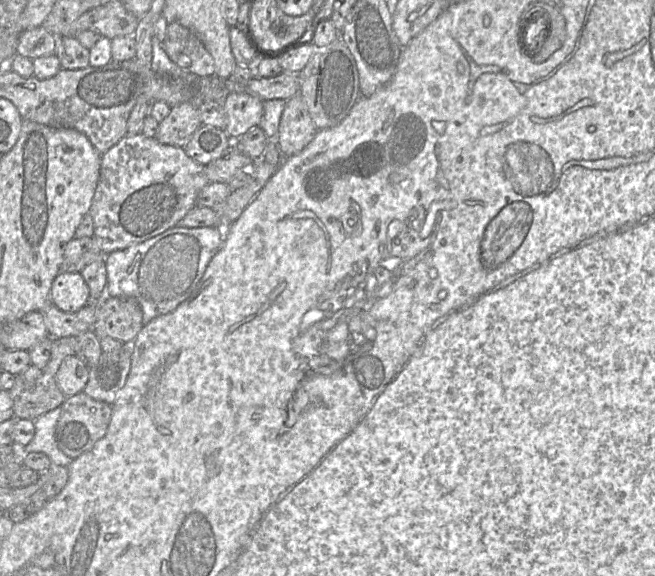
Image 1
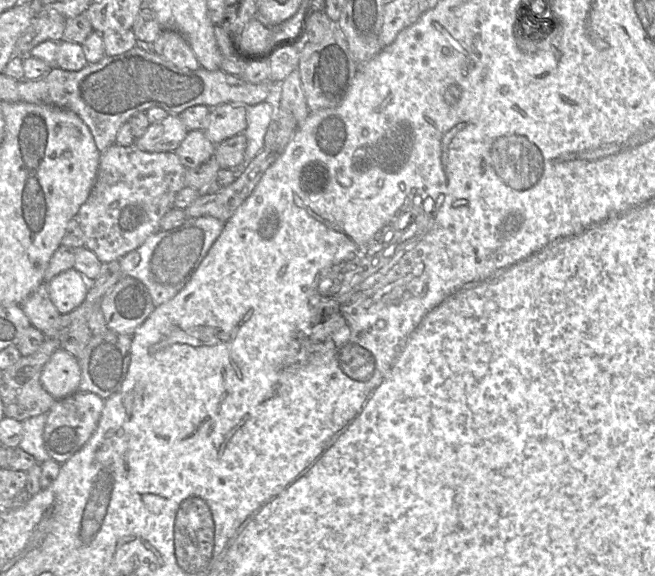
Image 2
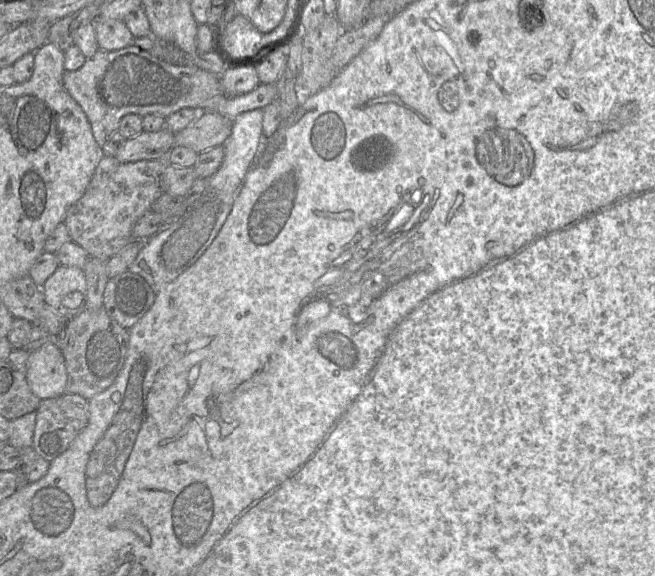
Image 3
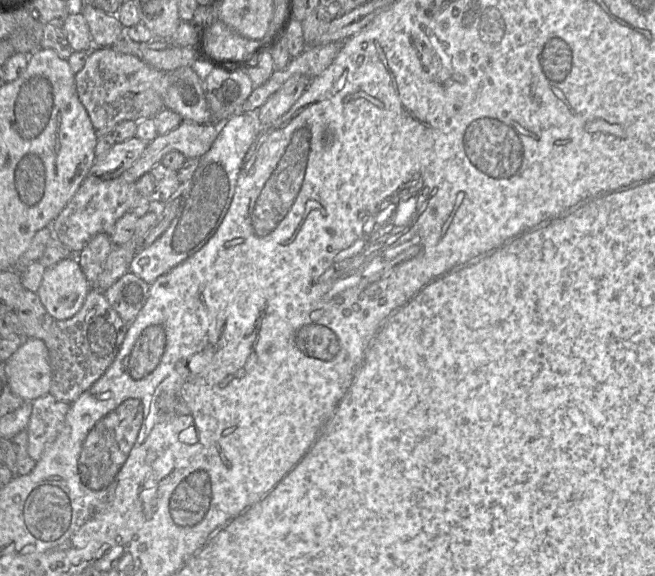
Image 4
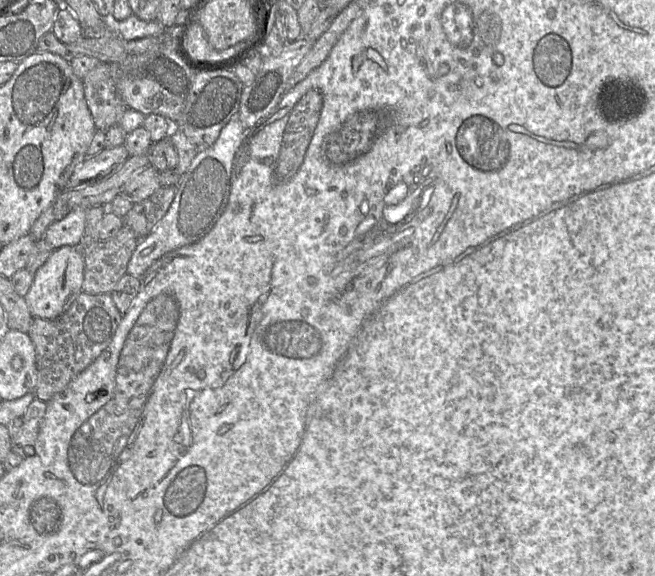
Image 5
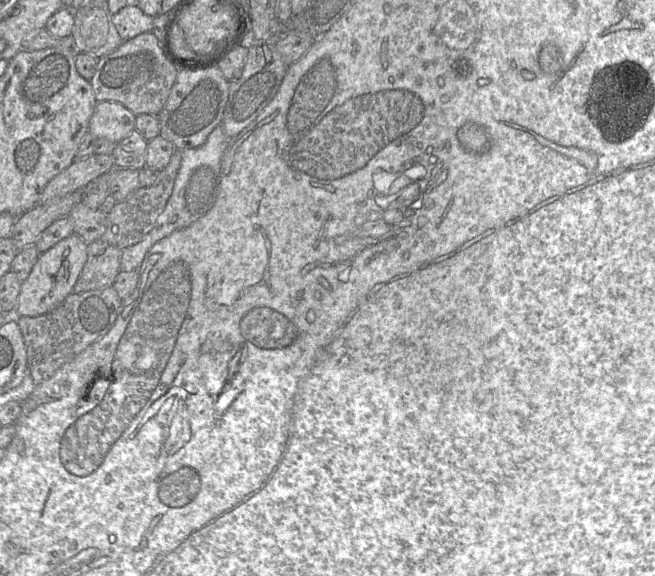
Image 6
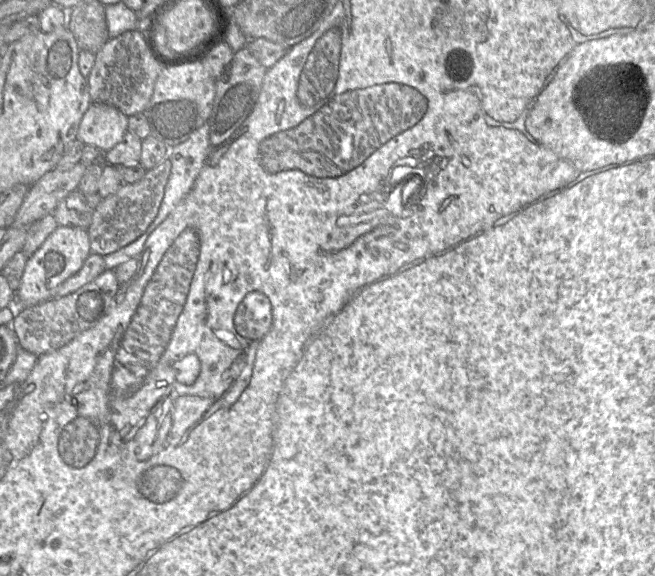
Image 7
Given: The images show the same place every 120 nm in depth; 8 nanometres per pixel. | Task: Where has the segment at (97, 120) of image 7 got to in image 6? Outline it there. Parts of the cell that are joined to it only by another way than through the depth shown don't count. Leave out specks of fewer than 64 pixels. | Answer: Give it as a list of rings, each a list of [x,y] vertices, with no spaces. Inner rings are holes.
[[[97,102],[89,123],[89,133],[119,143],[135,130],[136,115],[118,102]]]

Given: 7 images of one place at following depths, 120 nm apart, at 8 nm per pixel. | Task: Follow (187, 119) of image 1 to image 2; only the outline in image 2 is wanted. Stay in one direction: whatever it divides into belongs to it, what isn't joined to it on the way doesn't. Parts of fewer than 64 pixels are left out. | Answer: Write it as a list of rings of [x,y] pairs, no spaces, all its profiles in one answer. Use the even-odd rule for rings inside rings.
[[[169,114],[160,122],[151,124],[140,138],[134,140],[133,145],[150,153],[172,152],[187,134],[188,130],[180,117]]]

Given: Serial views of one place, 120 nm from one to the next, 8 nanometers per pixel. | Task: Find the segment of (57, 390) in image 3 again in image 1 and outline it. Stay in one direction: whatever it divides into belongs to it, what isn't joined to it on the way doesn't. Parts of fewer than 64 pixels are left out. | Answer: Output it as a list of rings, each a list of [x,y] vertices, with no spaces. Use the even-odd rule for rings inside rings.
[[[76,355],[67,356],[61,363],[56,382],[66,397],[83,392],[89,379],[89,368]]]

